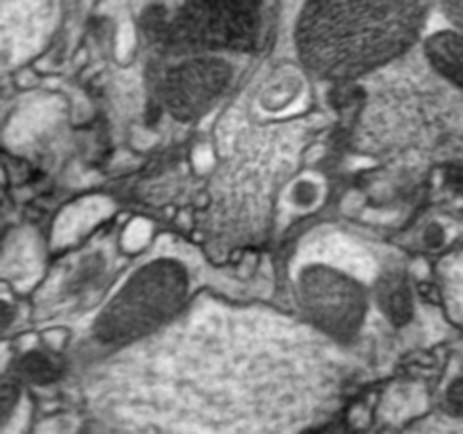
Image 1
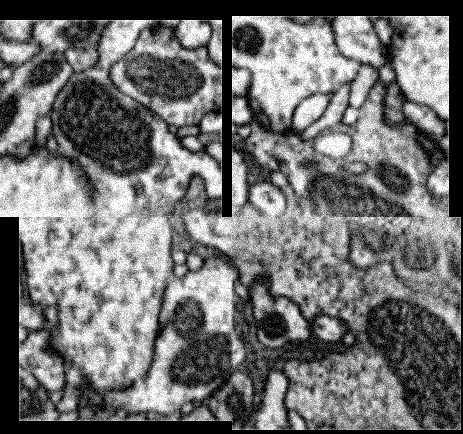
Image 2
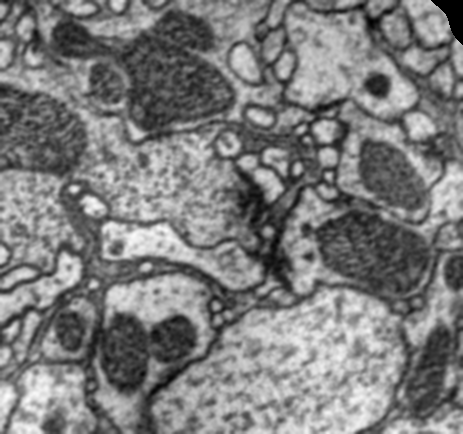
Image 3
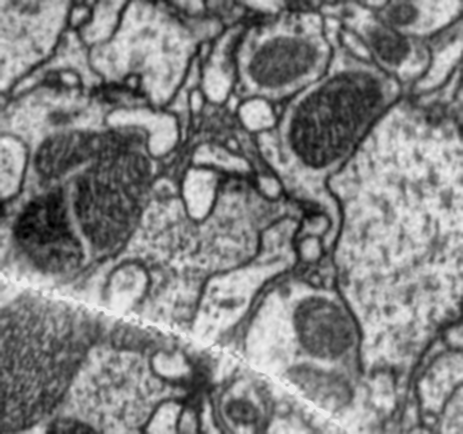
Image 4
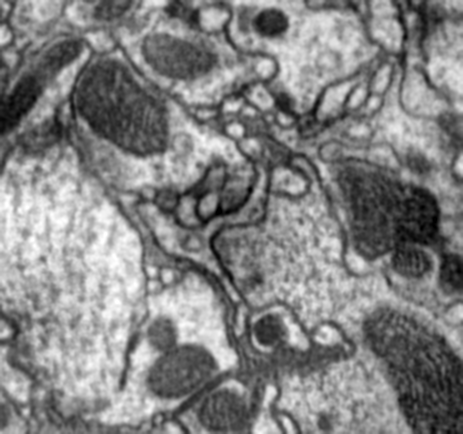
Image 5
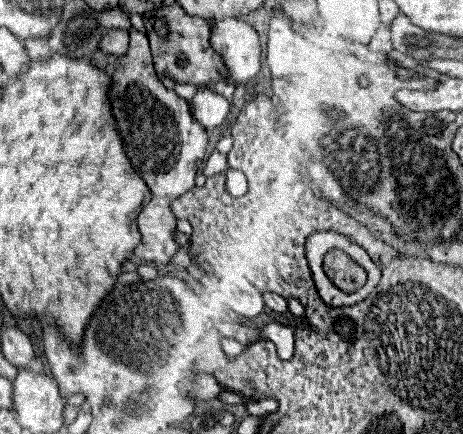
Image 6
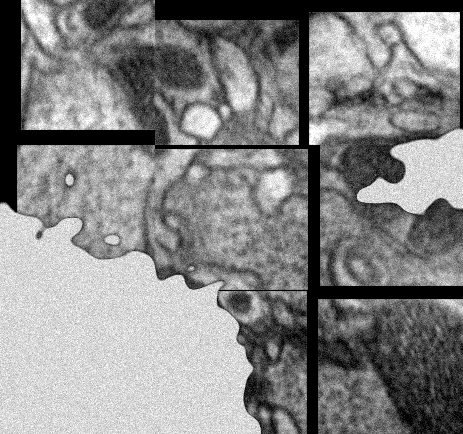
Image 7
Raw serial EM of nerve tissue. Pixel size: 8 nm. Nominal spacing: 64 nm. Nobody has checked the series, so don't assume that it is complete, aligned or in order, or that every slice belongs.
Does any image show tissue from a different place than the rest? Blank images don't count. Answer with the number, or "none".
none

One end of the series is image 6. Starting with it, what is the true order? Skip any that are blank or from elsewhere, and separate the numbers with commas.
6, 1, 7, 4, 3, 2, 5

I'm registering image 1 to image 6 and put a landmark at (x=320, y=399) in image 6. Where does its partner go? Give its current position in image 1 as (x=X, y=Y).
(x=432, y=130)

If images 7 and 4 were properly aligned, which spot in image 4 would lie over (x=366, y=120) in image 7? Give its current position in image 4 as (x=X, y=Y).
(x=110, y=111)

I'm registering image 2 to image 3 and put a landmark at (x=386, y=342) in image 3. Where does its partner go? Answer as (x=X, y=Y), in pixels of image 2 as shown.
(x=24, y=165)

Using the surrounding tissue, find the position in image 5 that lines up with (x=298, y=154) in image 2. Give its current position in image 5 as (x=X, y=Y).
(x=322, y=139)

